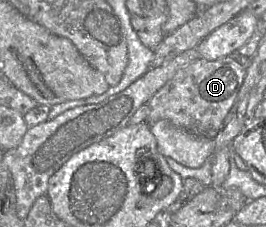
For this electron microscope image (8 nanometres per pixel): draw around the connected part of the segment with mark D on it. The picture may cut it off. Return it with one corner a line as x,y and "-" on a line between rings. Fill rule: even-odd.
233,56
214,61
199,57
178,70
146,103
146,123
166,120
193,135
214,139
236,100
245,75
246,69

